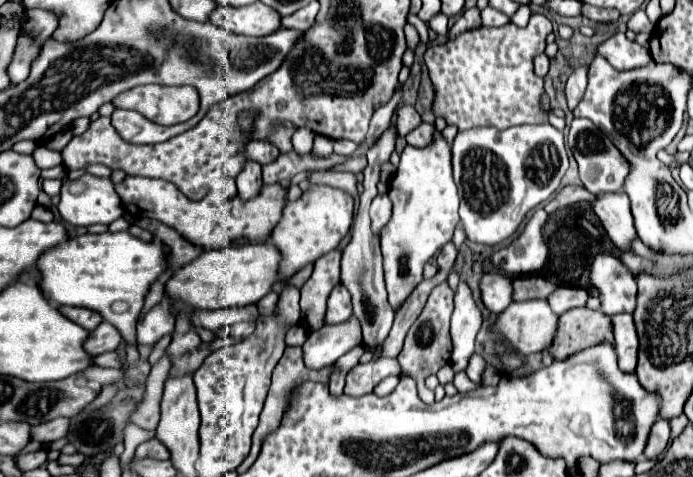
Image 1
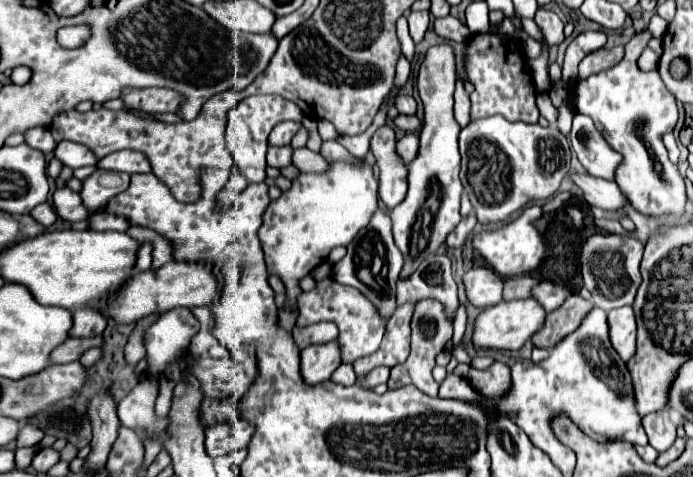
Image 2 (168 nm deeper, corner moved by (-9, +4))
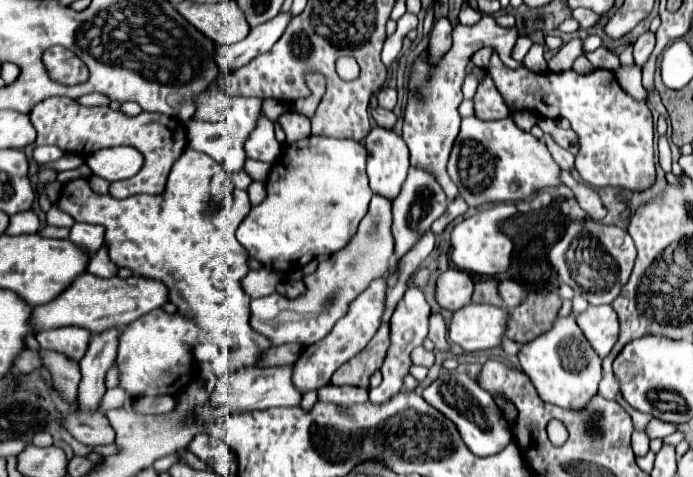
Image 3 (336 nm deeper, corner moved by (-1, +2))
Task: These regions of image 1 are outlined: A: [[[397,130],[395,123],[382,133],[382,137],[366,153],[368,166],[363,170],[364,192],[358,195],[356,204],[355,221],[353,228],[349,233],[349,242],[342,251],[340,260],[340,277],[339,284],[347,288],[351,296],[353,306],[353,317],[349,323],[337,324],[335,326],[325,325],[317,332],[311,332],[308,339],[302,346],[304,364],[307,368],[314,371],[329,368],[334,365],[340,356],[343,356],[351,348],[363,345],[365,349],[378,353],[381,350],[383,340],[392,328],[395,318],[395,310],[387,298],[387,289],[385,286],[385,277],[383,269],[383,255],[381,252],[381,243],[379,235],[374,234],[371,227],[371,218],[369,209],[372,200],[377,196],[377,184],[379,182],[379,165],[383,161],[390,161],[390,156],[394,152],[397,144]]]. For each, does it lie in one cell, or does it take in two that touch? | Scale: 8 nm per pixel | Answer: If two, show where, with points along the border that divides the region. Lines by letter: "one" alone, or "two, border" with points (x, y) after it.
A: two, border (354, 316), (361, 329), (360, 337), (362, 343)

